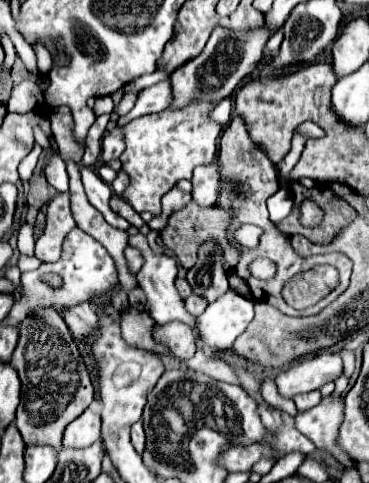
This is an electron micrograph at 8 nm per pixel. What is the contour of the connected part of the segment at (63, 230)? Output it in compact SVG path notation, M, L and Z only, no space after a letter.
M70 191L58 193L46 207L46 229L36 241L36 257L40 261L58 261L62 241L76 227L70 211Z

